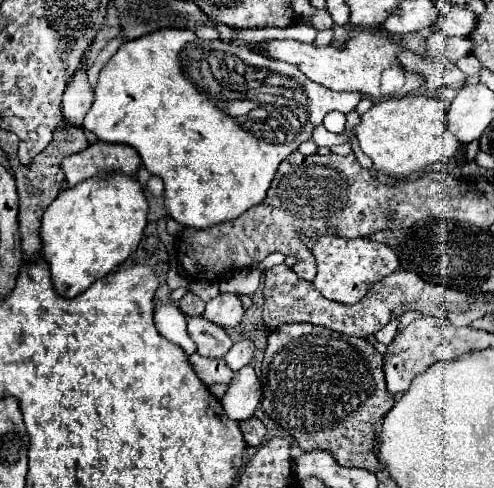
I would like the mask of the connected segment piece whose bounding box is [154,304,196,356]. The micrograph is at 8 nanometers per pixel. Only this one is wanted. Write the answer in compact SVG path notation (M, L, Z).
M176 304L156 306L154 320L160 334L168 338L170 342L176 342L184 350L186 356L192 356L196 352L196 344L192 344L192 338L186 332L186 316L180 312Z

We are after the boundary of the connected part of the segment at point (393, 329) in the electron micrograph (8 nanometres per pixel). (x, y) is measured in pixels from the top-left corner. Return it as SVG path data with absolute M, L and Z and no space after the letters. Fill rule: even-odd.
M394 318L394 320L390 320L380 332L376 332L374 336L376 336L376 340L380 342L380 344L388 344L388 342L392 342L394 338L396 338L396 334L398 334L398 318Z

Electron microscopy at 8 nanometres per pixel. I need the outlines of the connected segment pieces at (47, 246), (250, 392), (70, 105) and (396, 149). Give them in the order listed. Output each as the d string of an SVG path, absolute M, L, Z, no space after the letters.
M98 174L58 194L42 216L42 254L50 264L52 284L64 298L82 294L90 284L114 272L140 244L148 200L140 182L124 174Z
M244 366L234 374L234 380L230 382L226 394L220 398L220 404L232 420L240 422L254 416L260 398L262 386L256 378L256 372L252 366Z
M84 58L80 68L76 70L76 76L72 76L72 80L68 82L68 88L64 90L64 98L62 98L64 118L72 126L82 126L82 120L94 100L94 90L86 76L86 64L88 60Z
M408 94L404 98L388 98L388 100L374 104L360 118L360 124L356 126L356 138L360 142L362 152L372 158L376 170L380 170L384 174L404 174L406 176L406 174L422 170L434 162L440 162L440 160L458 160L456 156L460 154L460 142L446 128L446 112L448 112L448 104L444 100L438 100L432 96Z

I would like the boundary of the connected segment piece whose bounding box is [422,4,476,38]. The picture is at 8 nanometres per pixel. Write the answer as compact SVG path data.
M440 4L440 18L432 30L424 30L424 38L430 36L434 30L444 30L448 36L468 36L476 24L476 16L464 6L450 6Z

